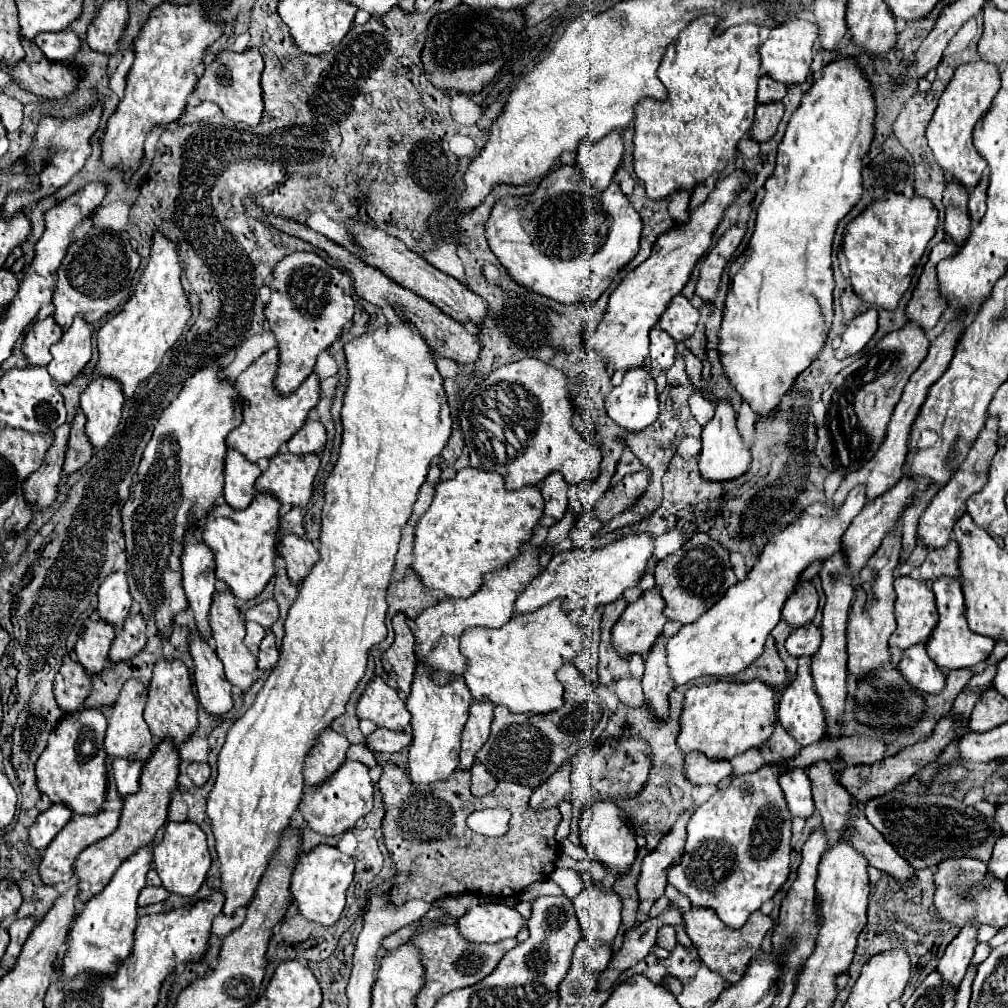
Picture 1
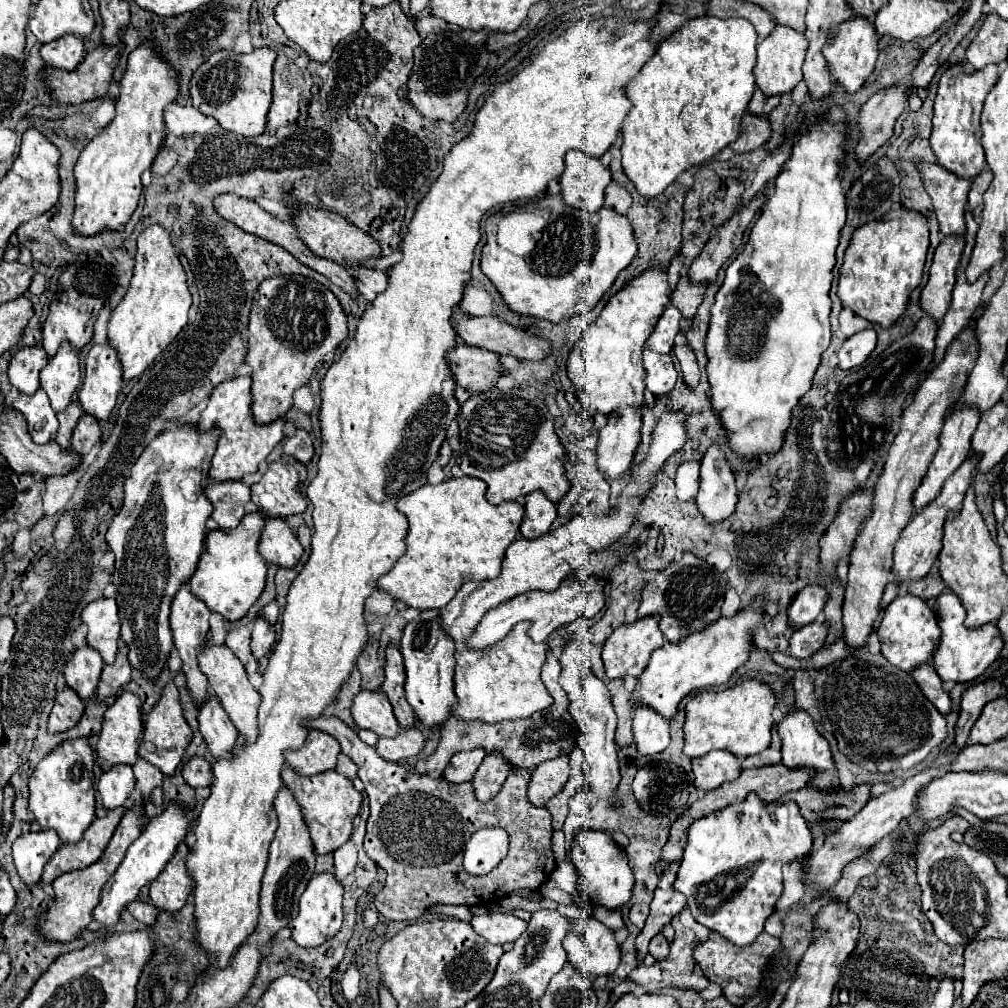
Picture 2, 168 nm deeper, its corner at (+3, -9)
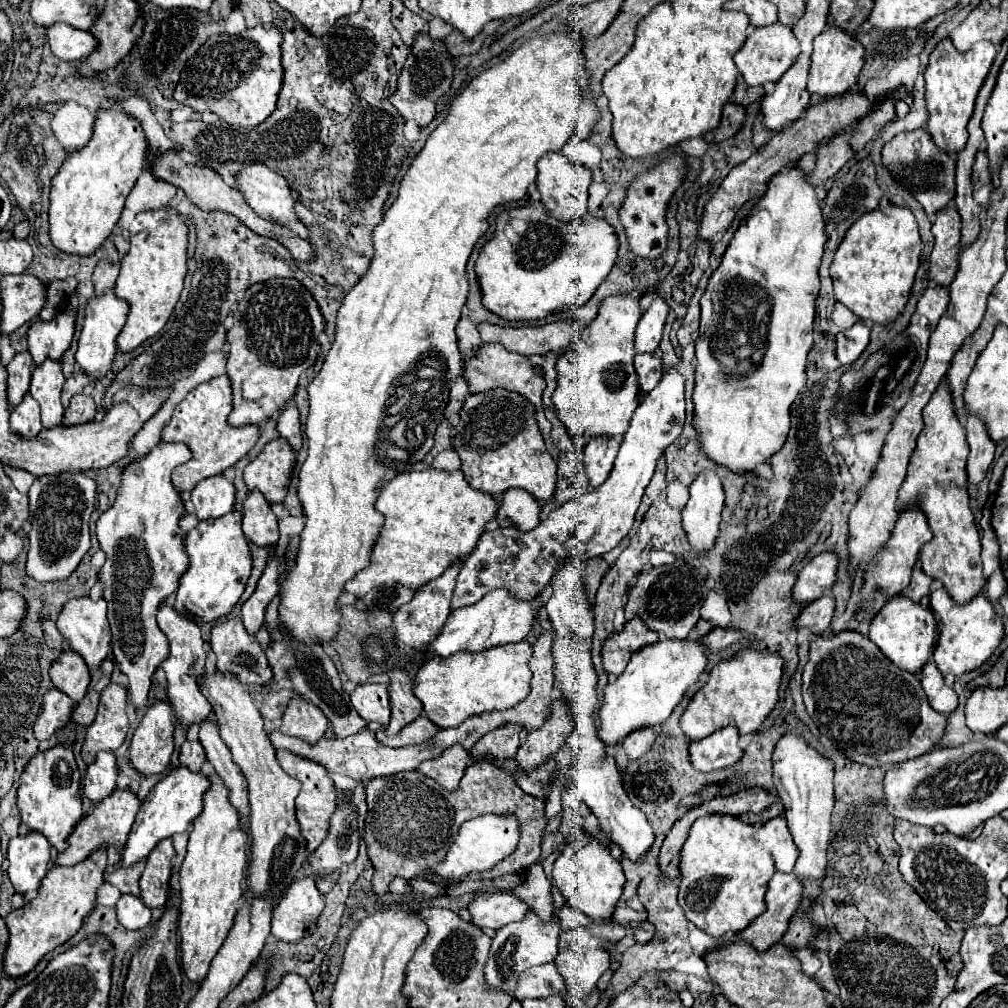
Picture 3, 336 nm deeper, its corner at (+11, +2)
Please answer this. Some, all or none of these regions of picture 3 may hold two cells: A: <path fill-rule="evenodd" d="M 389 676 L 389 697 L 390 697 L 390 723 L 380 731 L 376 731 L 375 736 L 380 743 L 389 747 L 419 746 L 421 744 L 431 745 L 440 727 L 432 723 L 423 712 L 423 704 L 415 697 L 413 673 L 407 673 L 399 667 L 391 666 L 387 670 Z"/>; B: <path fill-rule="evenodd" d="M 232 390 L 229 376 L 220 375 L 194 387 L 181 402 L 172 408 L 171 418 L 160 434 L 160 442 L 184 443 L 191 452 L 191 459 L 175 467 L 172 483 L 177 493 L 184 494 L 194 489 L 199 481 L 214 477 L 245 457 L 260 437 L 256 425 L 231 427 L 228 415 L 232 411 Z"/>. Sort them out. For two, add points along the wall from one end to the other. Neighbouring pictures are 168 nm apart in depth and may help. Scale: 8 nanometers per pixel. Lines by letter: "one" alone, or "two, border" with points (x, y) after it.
A: two, border (423, 714), (421, 713), (391, 736), (388, 736), (382, 729)
B: one

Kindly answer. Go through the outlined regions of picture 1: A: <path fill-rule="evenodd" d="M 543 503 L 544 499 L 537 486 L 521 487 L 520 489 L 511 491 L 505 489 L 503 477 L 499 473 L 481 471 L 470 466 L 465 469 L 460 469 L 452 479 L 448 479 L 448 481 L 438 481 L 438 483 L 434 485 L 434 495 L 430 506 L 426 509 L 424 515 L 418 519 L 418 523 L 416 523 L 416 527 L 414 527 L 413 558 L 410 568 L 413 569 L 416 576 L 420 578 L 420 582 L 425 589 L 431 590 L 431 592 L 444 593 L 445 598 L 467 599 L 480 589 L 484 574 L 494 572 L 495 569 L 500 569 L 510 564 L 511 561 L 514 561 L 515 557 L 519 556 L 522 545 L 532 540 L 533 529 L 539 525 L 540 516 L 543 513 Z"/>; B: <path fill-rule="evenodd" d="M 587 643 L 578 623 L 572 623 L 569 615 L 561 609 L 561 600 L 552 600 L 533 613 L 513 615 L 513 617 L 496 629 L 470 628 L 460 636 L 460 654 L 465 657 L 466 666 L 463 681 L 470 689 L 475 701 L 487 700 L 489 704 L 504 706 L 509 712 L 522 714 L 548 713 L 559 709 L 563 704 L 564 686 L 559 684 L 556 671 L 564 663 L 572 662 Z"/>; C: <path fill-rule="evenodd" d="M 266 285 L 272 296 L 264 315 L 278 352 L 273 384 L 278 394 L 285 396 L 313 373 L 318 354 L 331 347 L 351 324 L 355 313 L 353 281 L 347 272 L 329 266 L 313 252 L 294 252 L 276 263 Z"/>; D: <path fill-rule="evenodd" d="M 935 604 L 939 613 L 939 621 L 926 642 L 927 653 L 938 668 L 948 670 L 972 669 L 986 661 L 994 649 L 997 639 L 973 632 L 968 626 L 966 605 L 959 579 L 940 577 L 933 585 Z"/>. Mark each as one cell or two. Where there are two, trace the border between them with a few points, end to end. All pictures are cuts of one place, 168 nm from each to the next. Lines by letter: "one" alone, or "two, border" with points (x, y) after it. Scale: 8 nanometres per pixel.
A: one
B: one
C: one
D: one

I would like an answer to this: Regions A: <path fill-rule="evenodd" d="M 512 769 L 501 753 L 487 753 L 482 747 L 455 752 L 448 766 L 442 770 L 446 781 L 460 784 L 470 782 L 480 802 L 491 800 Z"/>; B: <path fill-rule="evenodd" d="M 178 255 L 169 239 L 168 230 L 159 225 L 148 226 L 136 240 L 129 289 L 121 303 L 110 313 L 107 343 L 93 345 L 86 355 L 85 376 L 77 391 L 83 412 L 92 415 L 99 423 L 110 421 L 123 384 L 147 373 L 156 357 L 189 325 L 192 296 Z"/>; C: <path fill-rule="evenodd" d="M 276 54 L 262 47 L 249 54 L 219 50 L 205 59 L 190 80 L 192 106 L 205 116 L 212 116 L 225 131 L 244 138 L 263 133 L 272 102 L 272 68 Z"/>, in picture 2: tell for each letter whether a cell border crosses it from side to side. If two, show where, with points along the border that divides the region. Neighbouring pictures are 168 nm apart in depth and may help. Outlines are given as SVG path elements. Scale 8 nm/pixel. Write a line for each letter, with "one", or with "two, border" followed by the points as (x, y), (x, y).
A: two, border (488, 753), (482, 758), (474, 771), (470, 783)
B: two, border (108, 342), (108, 345), (118, 357), (121, 367), (121, 381), (123, 383)
C: one

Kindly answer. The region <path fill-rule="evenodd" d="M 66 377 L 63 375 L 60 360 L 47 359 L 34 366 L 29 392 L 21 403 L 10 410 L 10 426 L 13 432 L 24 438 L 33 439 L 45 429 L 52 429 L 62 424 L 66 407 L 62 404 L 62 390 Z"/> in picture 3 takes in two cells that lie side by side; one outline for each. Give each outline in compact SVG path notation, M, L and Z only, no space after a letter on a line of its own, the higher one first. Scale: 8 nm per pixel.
M47 359L34 366L29 396L37 401L40 407L40 421L45 429L62 424L66 410L61 399L65 379L60 360Z
M25 394L21 403L10 410L10 426L13 432L24 438L33 439L42 431L40 407L37 401Z

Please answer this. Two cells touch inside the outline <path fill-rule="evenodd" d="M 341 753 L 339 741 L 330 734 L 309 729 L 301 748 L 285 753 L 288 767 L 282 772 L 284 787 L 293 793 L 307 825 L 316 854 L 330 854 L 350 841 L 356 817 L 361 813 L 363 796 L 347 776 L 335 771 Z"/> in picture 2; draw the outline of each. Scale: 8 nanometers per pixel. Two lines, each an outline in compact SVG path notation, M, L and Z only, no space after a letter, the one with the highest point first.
M309 729L308 737L301 748L285 753L288 767L303 777L315 776L334 770L341 753L339 741L330 734Z
M286 767L281 776L284 780L284 787L293 793L301 809L316 854L336 852L345 842L350 841L364 798L347 776L343 776L334 769L315 776L303 777L290 767Z

